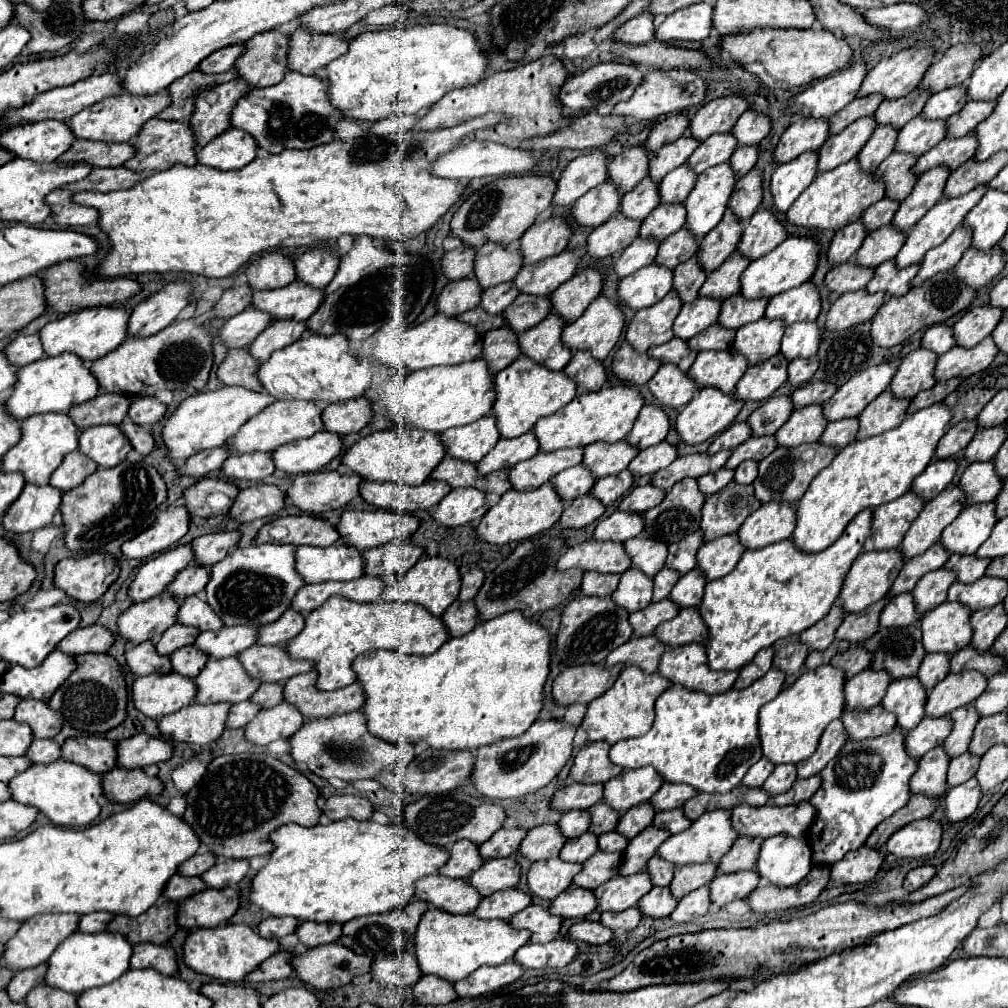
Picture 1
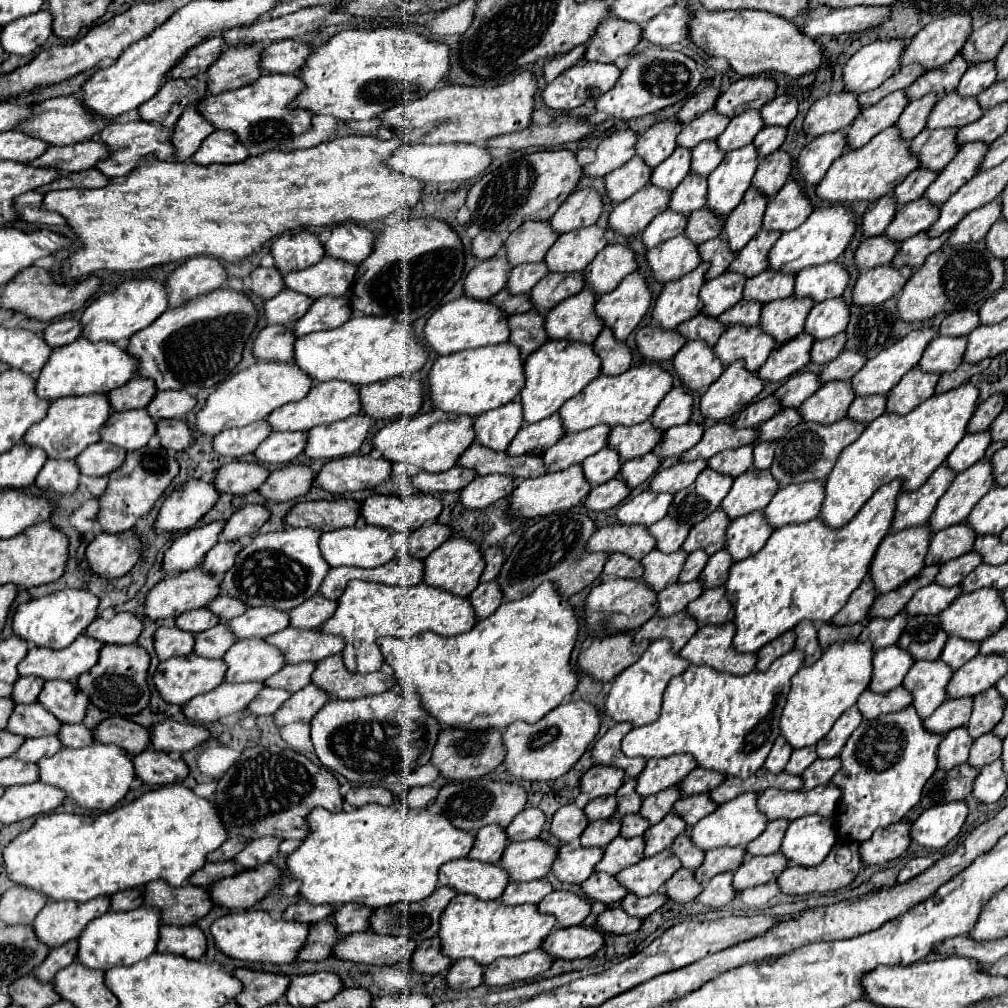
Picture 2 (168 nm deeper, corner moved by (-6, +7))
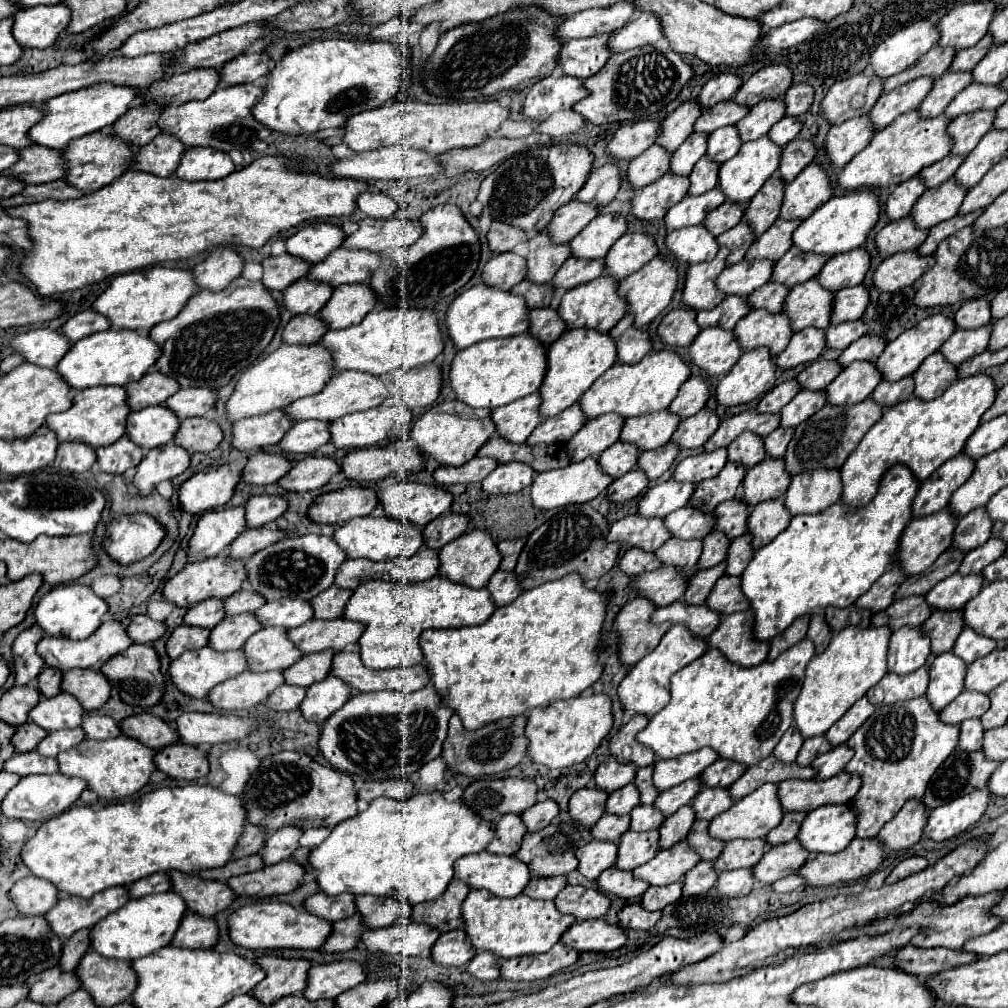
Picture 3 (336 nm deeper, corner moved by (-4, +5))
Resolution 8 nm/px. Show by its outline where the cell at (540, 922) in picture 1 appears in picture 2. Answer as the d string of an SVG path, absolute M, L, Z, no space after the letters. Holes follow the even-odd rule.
M553 891L543 901L537 903L539 913L553 915L557 919L559 927L573 927L579 925L591 909L591 903L585 897L565 893L565 891Z

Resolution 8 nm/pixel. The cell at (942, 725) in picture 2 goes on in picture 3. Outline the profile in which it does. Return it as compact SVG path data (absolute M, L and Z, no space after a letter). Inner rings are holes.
M963 691L963 693L961 693L955 701L951 701L939 715L941 715L941 721L959 725L959 723L963 723L965 719L981 717L981 715L989 709L989 705L991 705L989 695L975 693L975 691Z

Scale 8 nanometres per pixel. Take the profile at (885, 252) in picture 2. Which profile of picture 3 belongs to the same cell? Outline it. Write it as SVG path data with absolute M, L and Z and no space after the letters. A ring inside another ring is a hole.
M907 215L905 219L899 219L899 221L891 221L889 225L885 225L875 241L877 241L877 247L881 251L883 257L889 257L893 253L899 253L899 251L909 251L909 249L917 249L923 241L925 241L925 235L929 235L929 229L921 231L915 223L913 223L913 217Z

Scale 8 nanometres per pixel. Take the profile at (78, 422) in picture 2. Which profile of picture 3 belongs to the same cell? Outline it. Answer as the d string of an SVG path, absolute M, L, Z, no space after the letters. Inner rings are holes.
M89 387L83 389L73 399L73 407L63 413L53 413L47 417L47 427L57 433L59 443L83 439L91 447L101 447L115 443L125 435L125 419L131 413L127 405L127 389L125 387Z

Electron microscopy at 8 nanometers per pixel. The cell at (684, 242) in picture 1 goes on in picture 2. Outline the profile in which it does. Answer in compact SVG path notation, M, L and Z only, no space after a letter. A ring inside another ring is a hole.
M699 209L687 217L687 227L683 235L691 239L695 245L703 245L709 239L715 239L721 235L723 221L715 217L715 213L709 213L709 209Z

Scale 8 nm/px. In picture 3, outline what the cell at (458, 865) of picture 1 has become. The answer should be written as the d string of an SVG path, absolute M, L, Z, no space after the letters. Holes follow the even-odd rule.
M507 813L497 823L495 839L491 841L487 851L495 853L495 855L515 855L521 847L521 841L523 841L525 833L527 833L527 827L525 827L521 815Z

